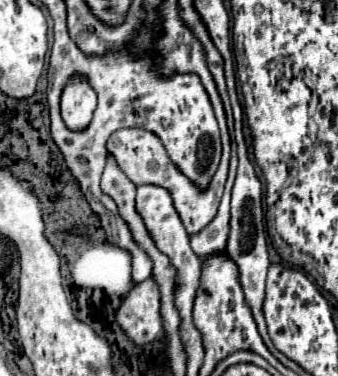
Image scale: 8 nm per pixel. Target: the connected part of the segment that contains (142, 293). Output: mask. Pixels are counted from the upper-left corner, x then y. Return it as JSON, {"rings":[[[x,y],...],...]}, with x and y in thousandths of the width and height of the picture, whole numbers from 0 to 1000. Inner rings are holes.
{"rings":[[[441,737],[399,758],[364,795],[346,827],[346,859],[399,907],[399,918],[435,918],[482,880],[476,848],[476,779],[470,753]]]}

